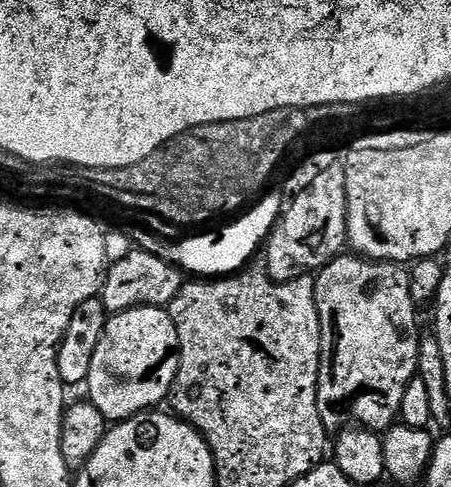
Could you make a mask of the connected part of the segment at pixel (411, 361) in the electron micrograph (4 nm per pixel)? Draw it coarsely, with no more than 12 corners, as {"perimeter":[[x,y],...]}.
{"perimeter":[[397,262],[314,278],[327,428],[385,432],[418,374]]}

